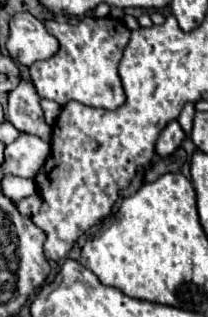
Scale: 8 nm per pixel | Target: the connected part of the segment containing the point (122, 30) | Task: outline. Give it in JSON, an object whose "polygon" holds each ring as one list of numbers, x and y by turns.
{"polygon":[[84,17,78,25,48,19,44,25,58,39,60,51,50,59,36,61,30,67,30,77,34,87,38,89,38,95,60,105,66,105,72,99,88,107,118,109,126,101,118,77,118,63,122,59,124,47,128,45,130,29,126,29,122,21,112,17]]}

